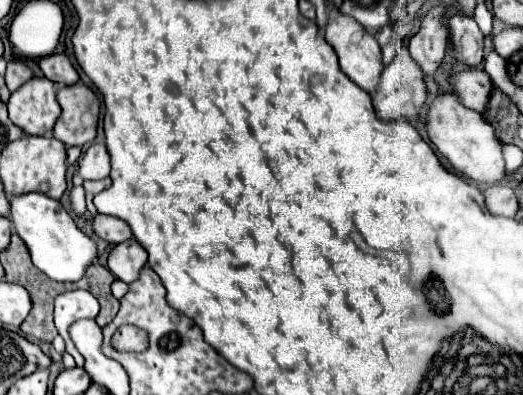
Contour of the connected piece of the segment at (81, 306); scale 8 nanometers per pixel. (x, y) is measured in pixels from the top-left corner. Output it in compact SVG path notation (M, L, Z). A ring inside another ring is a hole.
M73 290L55 298L55 328L65 340L65 350L73 356L76 366L84 366L84 358L69 338L69 326L79 319L95 319L100 311L98 300L87 290Z

